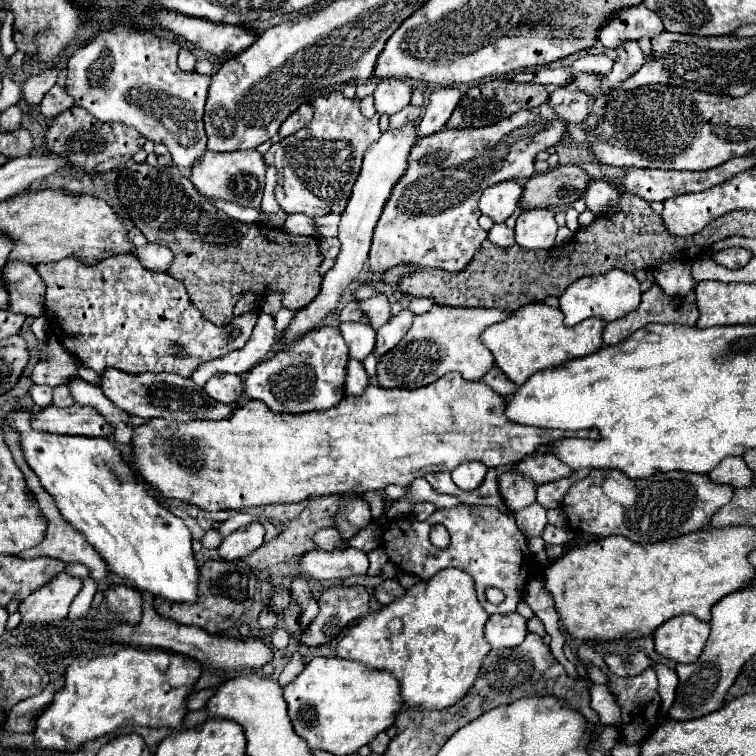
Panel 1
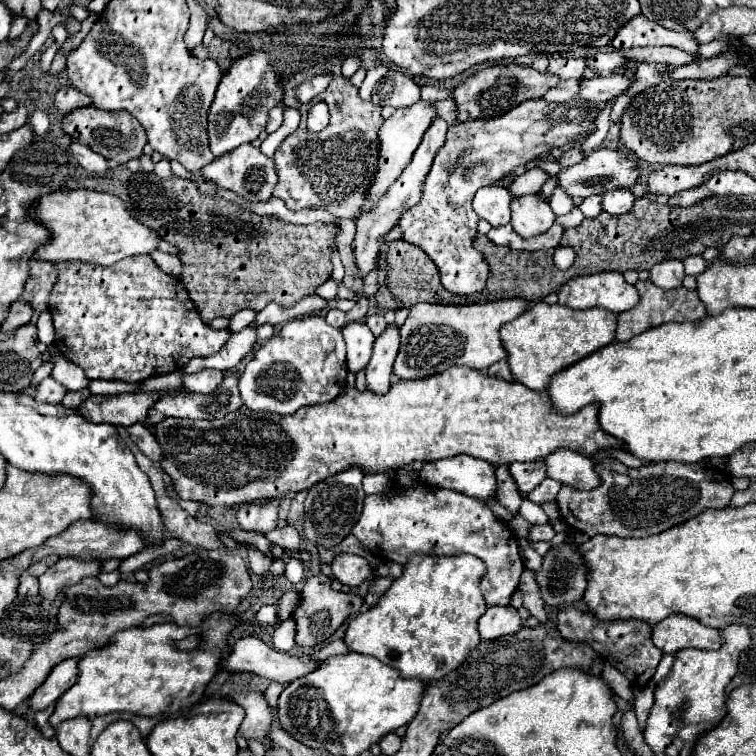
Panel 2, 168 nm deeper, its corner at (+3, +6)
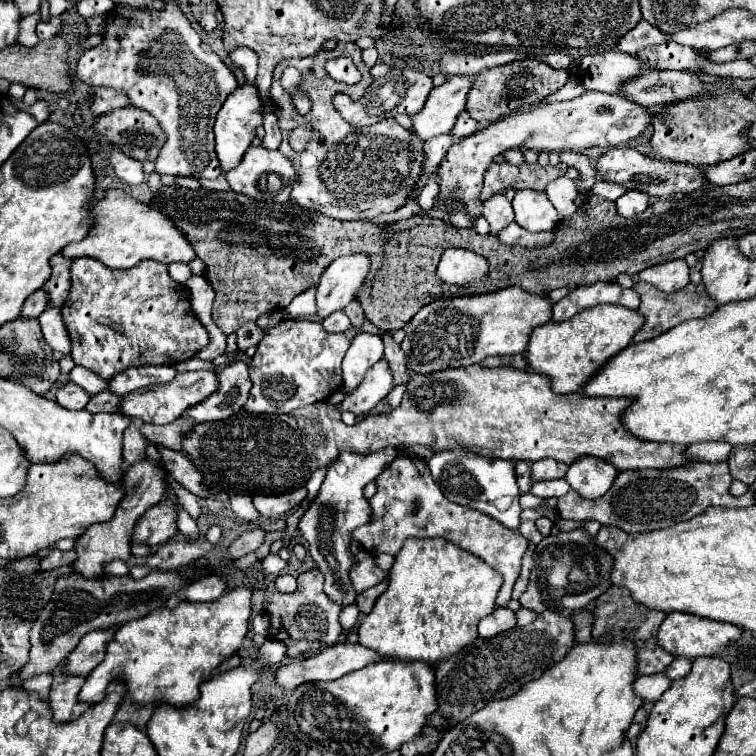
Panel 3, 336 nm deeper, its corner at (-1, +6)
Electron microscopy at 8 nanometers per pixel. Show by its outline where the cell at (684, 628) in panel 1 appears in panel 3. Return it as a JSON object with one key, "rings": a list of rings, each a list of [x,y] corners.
{"rings":[[[670,612],[660,630],[658,630],[658,646],[666,650],[672,656],[682,656],[682,658],[696,658],[696,656],[716,656],[720,654],[730,642],[736,642],[740,638],[742,630],[734,624],[720,624],[714,620],[706,620],[694,614],[686,612]]]}

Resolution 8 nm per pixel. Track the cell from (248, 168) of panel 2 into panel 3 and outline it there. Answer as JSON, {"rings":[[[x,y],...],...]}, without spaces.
{"rings":[[[250,146],[242,158],[242,162],[226,172],[228,184],[234,192],[246,194],[254,200],[272,200],[272,202],[286,202],[290,198],[290,188],[296,180],[294,166],[278,152],[266,150],[262,146]]]}

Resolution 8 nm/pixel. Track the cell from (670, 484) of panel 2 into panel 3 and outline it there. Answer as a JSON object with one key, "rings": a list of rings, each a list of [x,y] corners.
{"rings":[[[692,462],[688,466],[668,468],[668,470],[628,470],[620,472],[608,490],[608,494],[586,500],[578,492],[570,490],[566,496],[558,498],[558,514],[564,520],[596,520],[602,526],[616,526],[628,534],[652,532],[670,528],[676,522],[690,520],[702,514],[708,506],[712,507],[748,507],[754,503],[754,493],[749,490],[745,495],[734,497],[730,494],[732,476],[728,464],[706,464]]]}

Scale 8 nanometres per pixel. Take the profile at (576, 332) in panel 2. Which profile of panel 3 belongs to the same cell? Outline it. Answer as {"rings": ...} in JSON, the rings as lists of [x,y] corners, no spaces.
{"rings":[[[598,304],[594,308],[586,308],[564,322],[550,320],[532,330],[530,334],[526,348],[528,368],[542,376],[548,376],[550,388],[556,394],[578,392],[608,358],[612,358],[630,344],[634,332],[640,326],[642,316],[636,310],[612,304]]]}

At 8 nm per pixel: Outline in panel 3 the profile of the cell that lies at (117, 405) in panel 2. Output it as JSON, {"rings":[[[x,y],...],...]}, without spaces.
{"rings":[[[208,370],[178,372],[176,378],[168,384],[158,384],[158,386],[150,386],[146,390],[134,390],[134,392],[126,394],[120,402],[118,412],[126,414],[130,418],[136,416],[142,422],[150,422],[150,424],[168,424],[168,422],[174,422],[186,408],[202,402],[216,390],[218,390],[218,376],[214,372],[208,372]]]}

